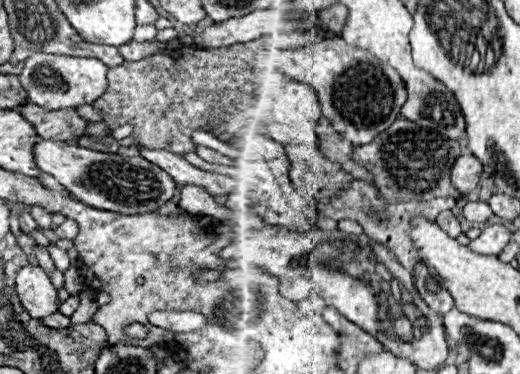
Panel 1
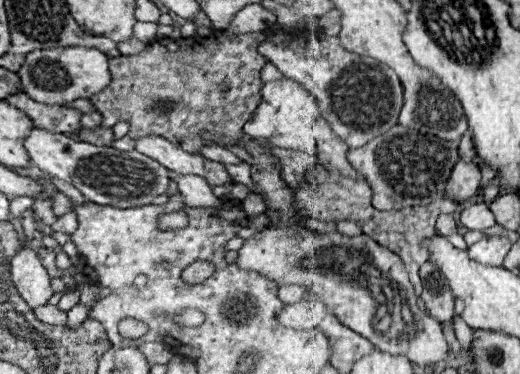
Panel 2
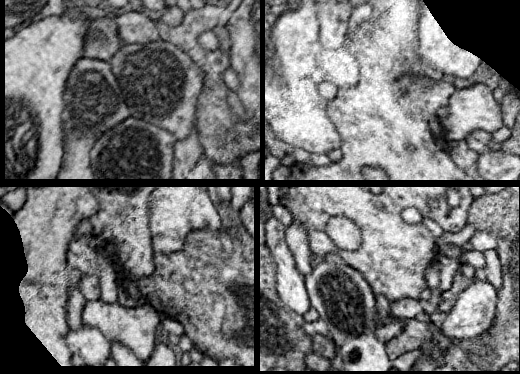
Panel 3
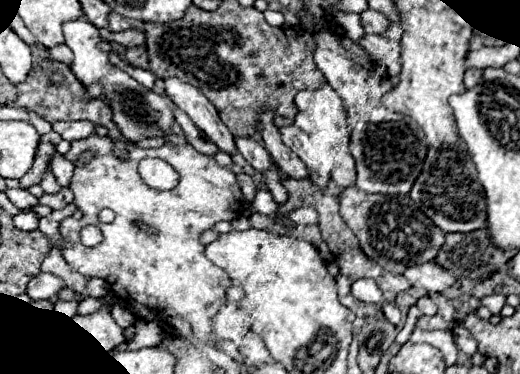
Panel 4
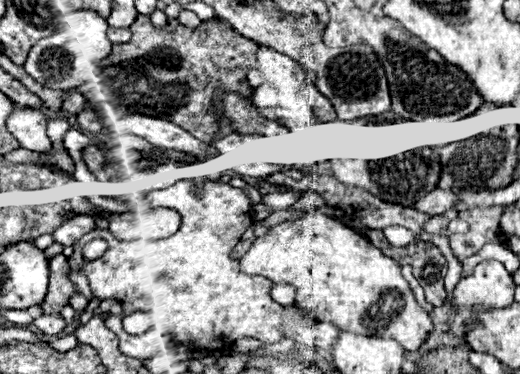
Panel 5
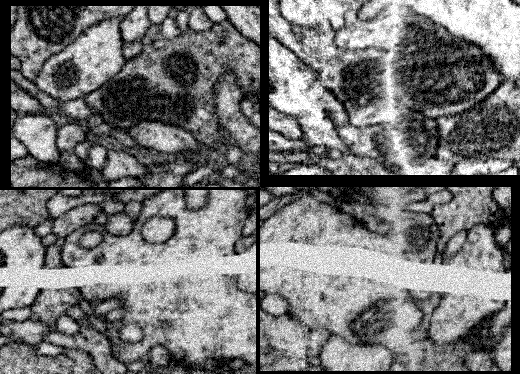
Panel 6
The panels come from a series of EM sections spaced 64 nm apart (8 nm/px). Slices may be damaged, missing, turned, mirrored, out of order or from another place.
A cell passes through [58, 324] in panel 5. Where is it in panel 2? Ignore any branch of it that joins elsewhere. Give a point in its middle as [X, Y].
[71, 298]

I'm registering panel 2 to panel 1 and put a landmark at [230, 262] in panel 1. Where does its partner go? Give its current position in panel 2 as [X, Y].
[228, 257]

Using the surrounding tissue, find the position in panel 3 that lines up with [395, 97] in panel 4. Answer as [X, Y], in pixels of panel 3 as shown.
[95, 210]

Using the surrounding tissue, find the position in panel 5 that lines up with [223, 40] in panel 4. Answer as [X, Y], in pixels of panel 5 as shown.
[156, 62]

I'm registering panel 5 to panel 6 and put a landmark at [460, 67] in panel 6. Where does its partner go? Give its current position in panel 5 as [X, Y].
[450, 85]

